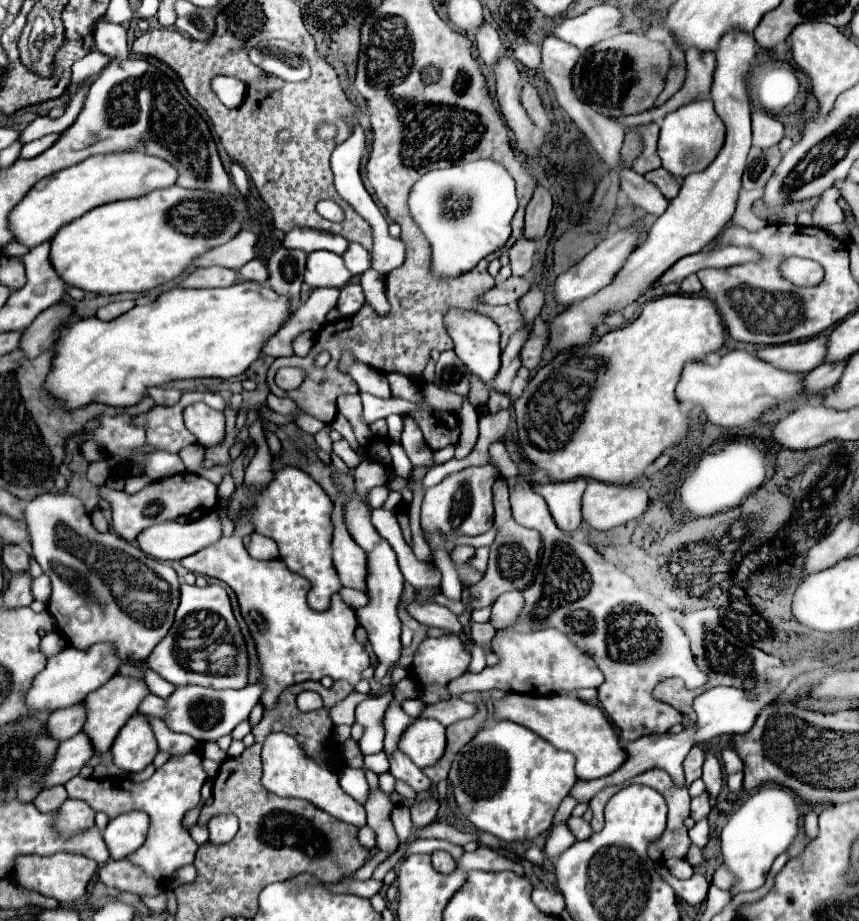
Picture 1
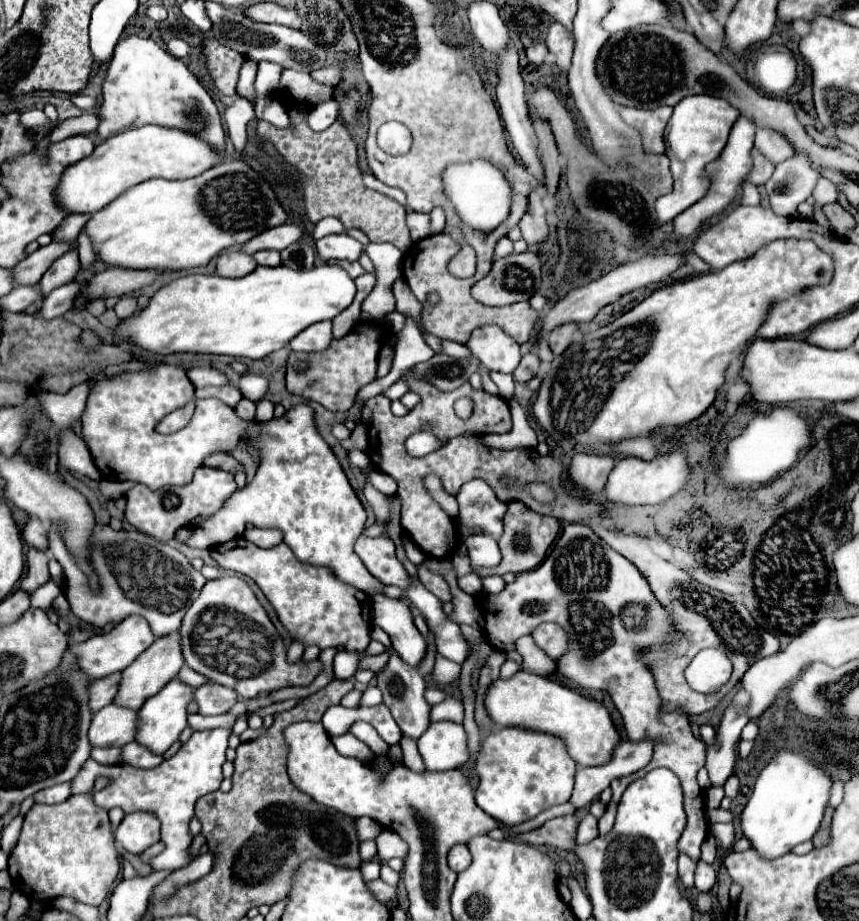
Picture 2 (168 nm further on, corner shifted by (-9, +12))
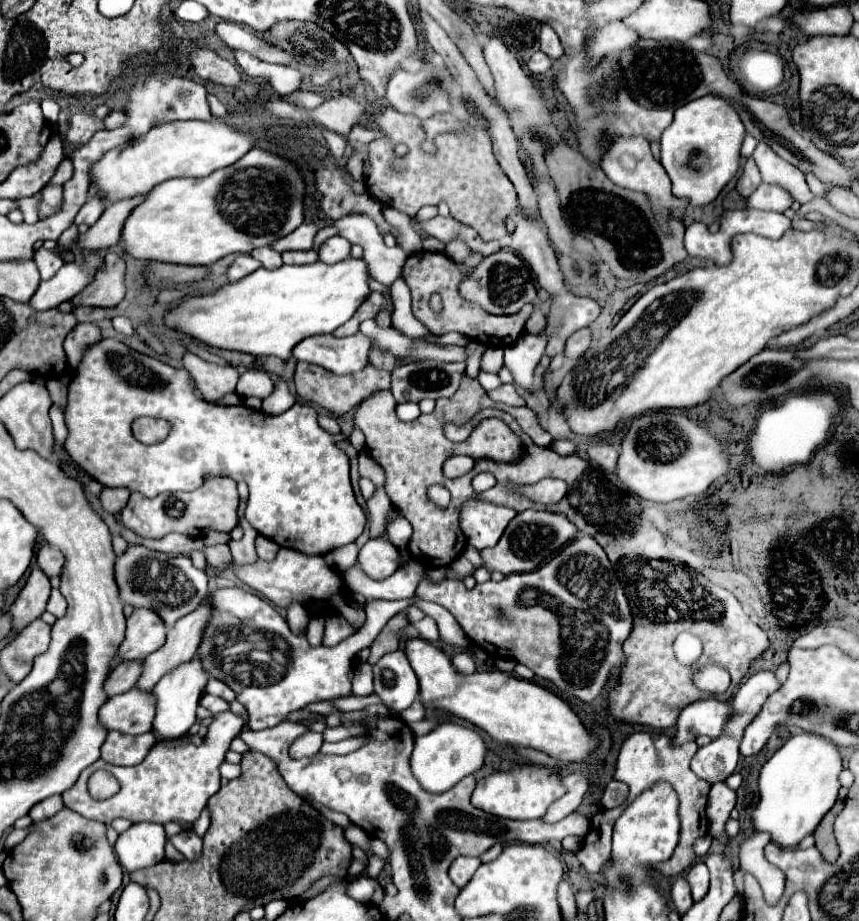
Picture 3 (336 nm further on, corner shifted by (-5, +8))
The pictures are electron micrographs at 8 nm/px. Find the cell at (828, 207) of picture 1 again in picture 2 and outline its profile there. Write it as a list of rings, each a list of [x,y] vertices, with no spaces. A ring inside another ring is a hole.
[[[821,177],[821,179],[817,181],[817,187],[813,189],[813,197],[815,197],[815,201],[821,203],[821,205],[833,203],[833,201],[837,201],[837,187],[835,187],[833,183],[829,183],[829,179]]]

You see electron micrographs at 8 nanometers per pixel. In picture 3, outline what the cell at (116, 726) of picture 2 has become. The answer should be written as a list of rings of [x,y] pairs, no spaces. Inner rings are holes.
[[[135,687],[125,695],[107,699],[99,709],[99,723],[107,731],[119,731],[125,735],[141,735],[151,731],[153,717],[153,695]]]

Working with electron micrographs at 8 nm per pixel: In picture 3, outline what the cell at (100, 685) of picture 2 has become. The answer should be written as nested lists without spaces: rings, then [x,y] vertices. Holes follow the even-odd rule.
[[[129,661],[129,663],[119,663],[105,679],[103,683],[103,689],[107,693],[107,697],[113,697],[113,695],[119,695],[119,693],[125,693],[129,691],[137,677],[141,673],[141,661]]]

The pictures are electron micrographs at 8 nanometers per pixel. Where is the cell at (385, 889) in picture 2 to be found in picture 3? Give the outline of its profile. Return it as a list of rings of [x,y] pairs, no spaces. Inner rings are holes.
[[[361,875],[361,877],[355,877],[349,885],[349,895],[361,903],[371,903],[371,897],[375,893],[375,889],[379,887],[379,881],[377,879],[371,879],[367,875]]]

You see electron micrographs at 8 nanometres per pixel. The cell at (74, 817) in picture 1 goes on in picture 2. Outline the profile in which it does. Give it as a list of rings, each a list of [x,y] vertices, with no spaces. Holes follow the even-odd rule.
[[[71,795],[67,801],[57,805],[33,805],[25,815],[21,837],[9,857],[9,875],[15,887],[23,887],[27,897],[37,901],[49,901],[55,897],[73,897],[87,905],[101,905],[109,895],[119,871],[121,861],[115,849],[113,829],[107,811],[97,807],[89,795]]]

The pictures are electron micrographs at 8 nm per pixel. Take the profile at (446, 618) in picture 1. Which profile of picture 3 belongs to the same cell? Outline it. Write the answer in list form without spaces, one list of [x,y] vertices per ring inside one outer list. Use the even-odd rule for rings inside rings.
[[[369,539],[361,549],[357,563],[373,579],[387,579],[397,571],[397,549],[387,539]]]

